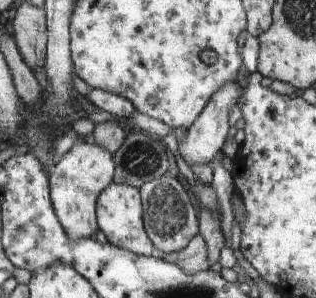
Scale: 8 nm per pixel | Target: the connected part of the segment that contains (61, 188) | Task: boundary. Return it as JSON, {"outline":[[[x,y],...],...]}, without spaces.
{"outline":[[[89,138],[85,143],[81,141],[73,145],[50,171],[49,180],[52,183],[50,195],[56,207],[56,215],[71,239],[95,237],[95,232],[99,228],[96,203],[99,201],[101,191],[114,182],[115,169],[114,155]]]}

